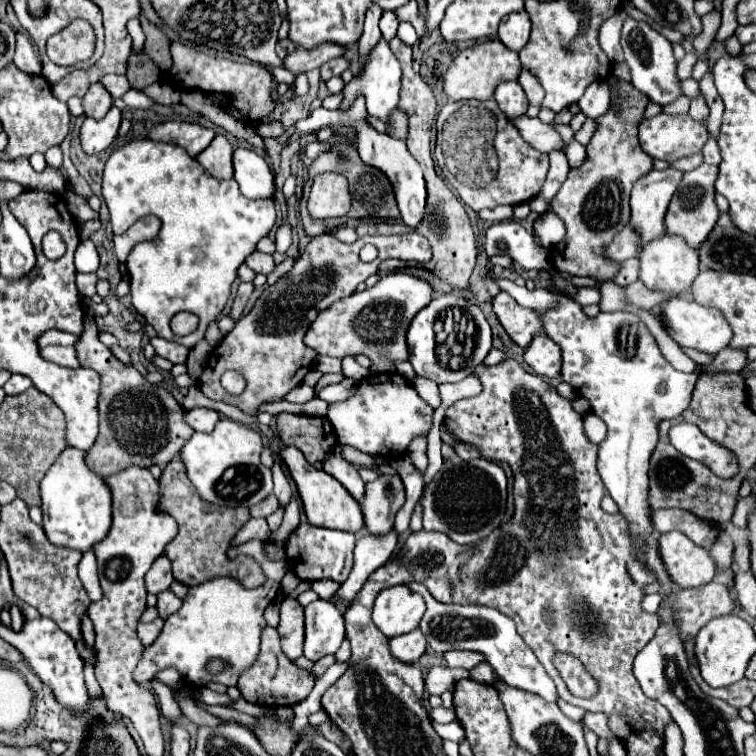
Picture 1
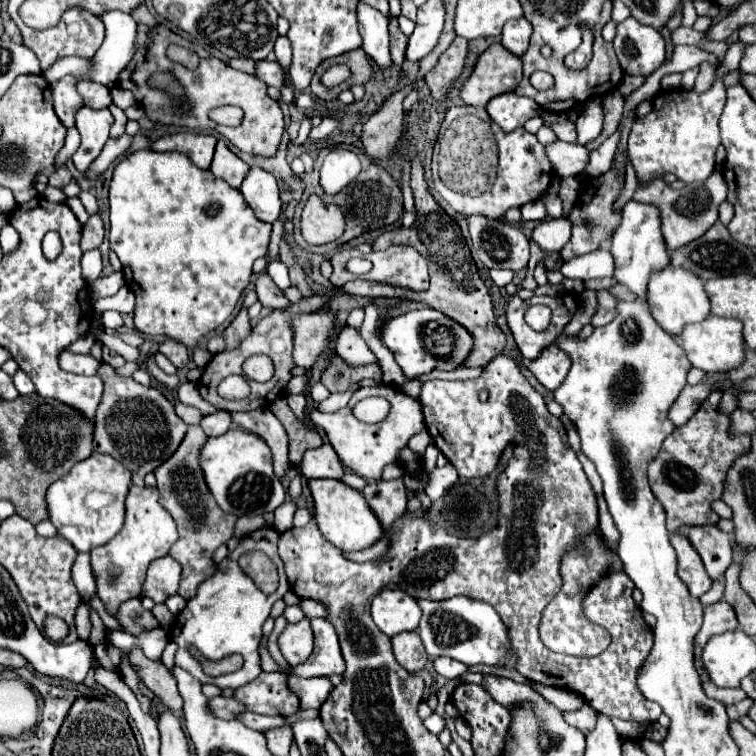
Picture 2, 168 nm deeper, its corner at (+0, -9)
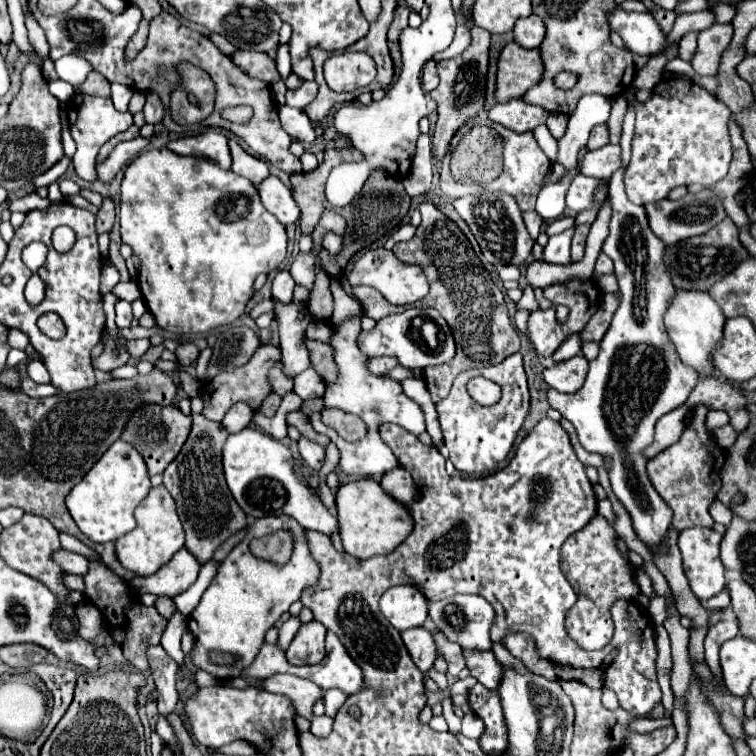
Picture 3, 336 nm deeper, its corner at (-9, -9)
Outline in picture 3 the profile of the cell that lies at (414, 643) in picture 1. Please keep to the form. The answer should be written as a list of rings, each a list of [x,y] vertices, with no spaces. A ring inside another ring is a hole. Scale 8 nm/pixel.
[[[412,628],[402,632],[402,640],[414,660],[414,664],[420,668],[422,674],[426,674],[436,660],[436,644],[432,638],[432,632],[426,628]]]

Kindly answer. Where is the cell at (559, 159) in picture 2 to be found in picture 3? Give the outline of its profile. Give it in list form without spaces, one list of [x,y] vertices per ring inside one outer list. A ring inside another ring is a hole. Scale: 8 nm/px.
[[[606,144],[598,150],[588,150],[580,160],[580,174],[592,178],[610,178],[620,168],[620,146]]]

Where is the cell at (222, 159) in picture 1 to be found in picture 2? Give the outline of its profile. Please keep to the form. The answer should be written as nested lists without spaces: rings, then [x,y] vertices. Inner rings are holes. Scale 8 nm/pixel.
[[[221,138],[217,142],[217,148],[215,148],[215,158],[213,158],[213,164],[211,164],[211,172],[217,178],[223,178],[229,186],[239,188],[241,182],[243,182],[243,178],[249,172],[249,164],[245,164],[237,154],[233,154],[227,148],[225,140]]]

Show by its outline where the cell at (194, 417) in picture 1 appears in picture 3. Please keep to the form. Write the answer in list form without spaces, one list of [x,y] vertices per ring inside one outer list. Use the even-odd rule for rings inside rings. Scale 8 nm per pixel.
[[[238,402],[226,412],[226,416],[222,420],[222,426],[228,432],[240,432],[250,424],[250,420],[252,420],[252,408],[244,402]]]

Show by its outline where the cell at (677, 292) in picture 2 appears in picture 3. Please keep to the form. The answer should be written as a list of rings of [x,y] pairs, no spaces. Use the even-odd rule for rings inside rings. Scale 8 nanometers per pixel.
[[[676,290],[664,314],[666,332],[674,342],[680,358],[686,364],[694,366],[700,376],[716,374],[710,364],[710,352],[716,348],[716,342],[722,338],[724,322],[726,318],[722,316],[722,310],[718,308],[716,300],[708,292],[700,292],[700,290]]]

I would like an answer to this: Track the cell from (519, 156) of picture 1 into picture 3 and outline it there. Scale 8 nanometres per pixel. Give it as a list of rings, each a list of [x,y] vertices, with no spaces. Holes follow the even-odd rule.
[[[490,124],[500,136],[504,142],[503,149],[503,170],[502,174],[490,182],[486,188],[490,190],[502,190],[510,196],[516,198],[520,210],[534,210],[534,202],[536,202],[536,196],[544,184],[544,178],[552,166],[552,162],[548,160],[548,156],[544,154],[544,150],[538,146],[536,138],[532,132],[524,132],[524,134],[516,134],[508,128],[498,126],[498,124]]]

